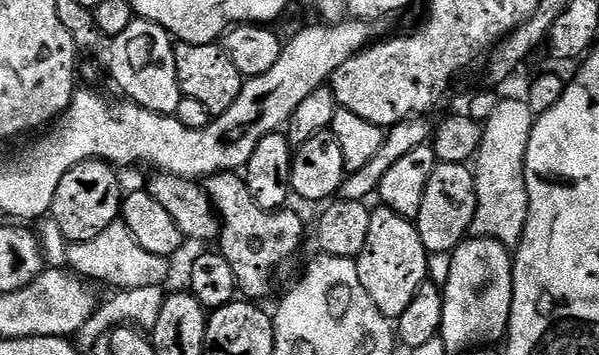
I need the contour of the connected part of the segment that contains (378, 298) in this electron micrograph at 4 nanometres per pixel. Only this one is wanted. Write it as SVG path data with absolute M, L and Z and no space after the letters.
M384 205L374 206L372 213L371 229L367 233L367 245L363 245L360 255L355 260L359 269L359 285L367 289L367 297L375 301L375 309L379 309L379 313L383 313L390 321L396 321L407 309L407 305L411 305L415 293L419 293L419 285L423 285L429 279L430 252L426 251L414 220L399 217L399 213L395 213Z

